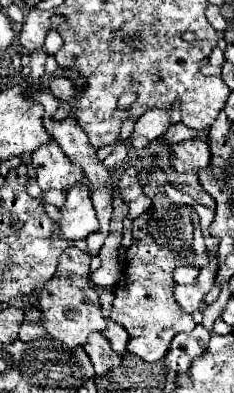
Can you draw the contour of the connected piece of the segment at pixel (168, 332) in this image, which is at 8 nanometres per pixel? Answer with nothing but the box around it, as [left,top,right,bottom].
[111,217,195,363]

